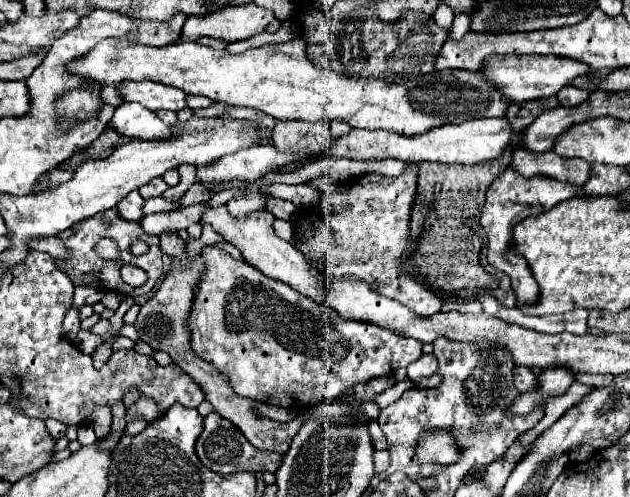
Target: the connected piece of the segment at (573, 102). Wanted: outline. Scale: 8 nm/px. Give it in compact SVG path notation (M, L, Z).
M568 86L568 88L562 88L562 90L558 92L556 98L558 98L560 106L568 106L568 108L572 108L572 106L578 106L578 104L582 104L584 100L588 100L588 96L590 96L588 90L580 90L580 88Z

